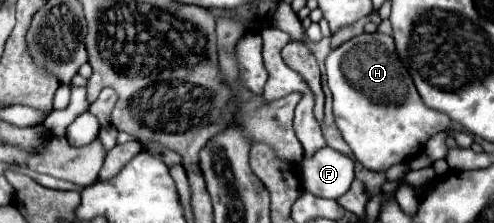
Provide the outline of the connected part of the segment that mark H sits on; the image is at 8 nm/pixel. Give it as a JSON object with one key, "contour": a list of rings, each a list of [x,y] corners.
{"contour":[[[384,33],[356,35],[326,59],[328,87],[334,97],[334,117],[356,159],[372,171],[386,171],[418,153],[426,141],[450,125],[450,117],[424,105],[414,81],[396,55],[394,39]]]}

